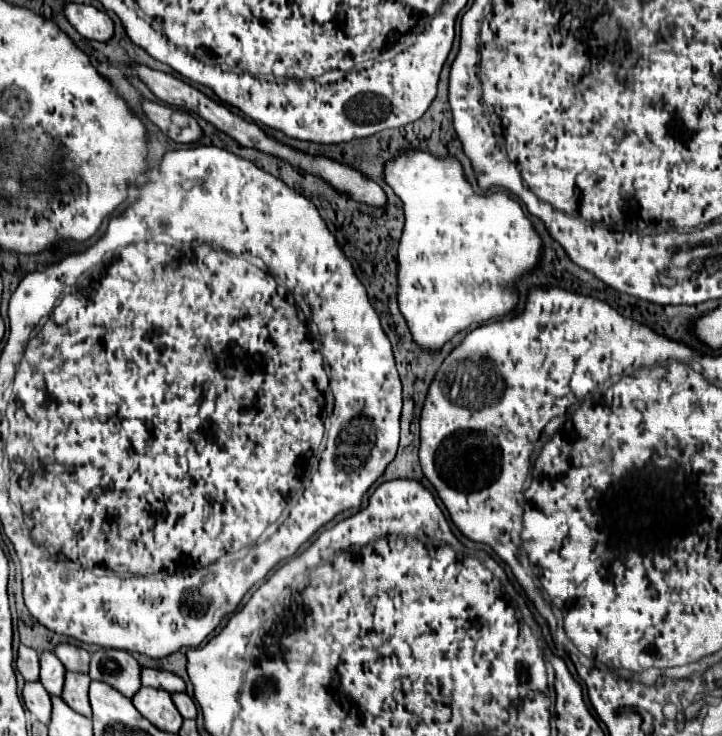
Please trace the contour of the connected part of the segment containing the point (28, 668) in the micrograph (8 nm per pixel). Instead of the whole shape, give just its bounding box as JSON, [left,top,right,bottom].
[17,645,39,681]

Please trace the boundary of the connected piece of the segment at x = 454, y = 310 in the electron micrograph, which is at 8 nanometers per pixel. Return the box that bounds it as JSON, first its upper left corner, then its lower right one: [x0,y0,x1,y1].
[383,149,543,355]

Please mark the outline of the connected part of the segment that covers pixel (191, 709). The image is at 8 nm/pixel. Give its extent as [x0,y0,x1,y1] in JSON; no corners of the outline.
[171,693,197,719]

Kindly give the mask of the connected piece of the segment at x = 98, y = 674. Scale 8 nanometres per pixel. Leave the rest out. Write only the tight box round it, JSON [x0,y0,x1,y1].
[89,649,141,697]

